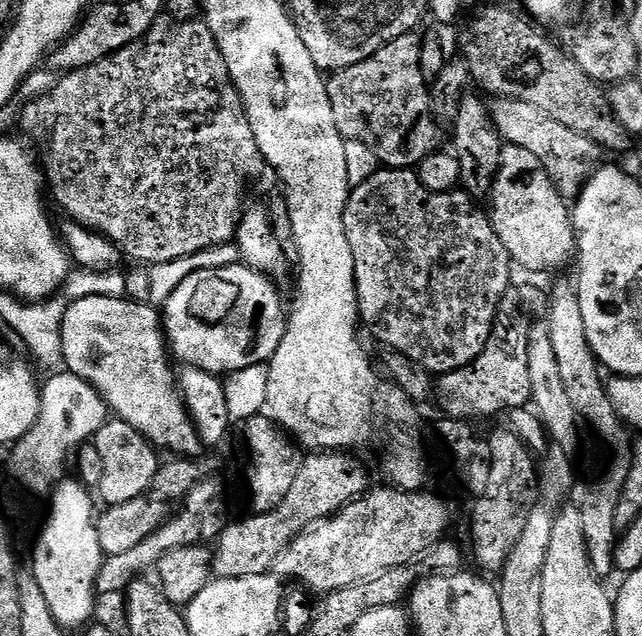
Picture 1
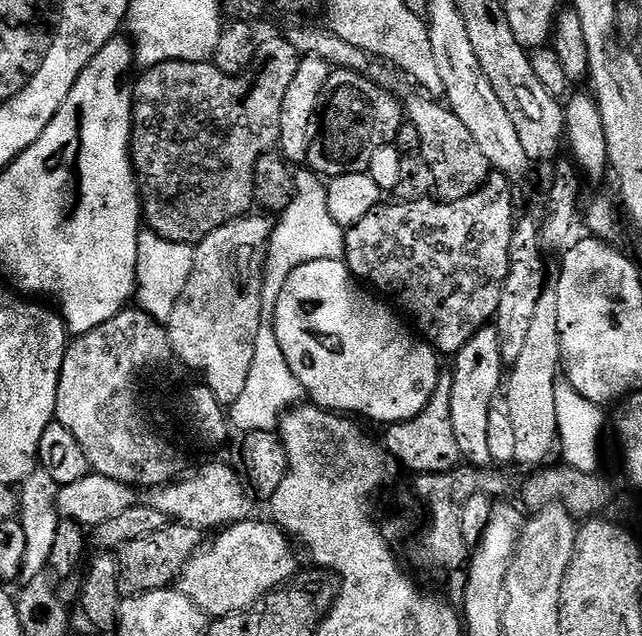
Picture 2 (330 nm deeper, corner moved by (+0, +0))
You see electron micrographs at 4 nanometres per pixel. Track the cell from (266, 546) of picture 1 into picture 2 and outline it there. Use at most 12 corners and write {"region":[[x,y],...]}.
{"region":[[170,522],[119,549],[128,594],[177,583],[205,543],[194,525]]}

